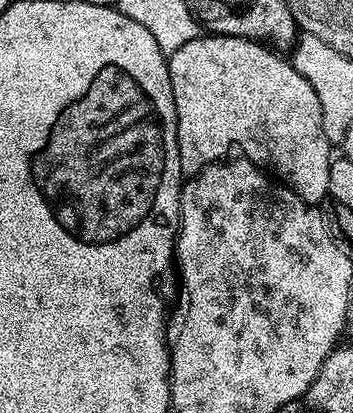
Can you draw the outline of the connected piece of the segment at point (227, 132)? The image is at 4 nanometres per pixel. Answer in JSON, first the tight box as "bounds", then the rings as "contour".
{"bounds":[167,35,333,205],"contour":[[[196,35],[191,41],[185,43],[175,53],[170,54],[167,62],[169,79],[173,87],[173,99],[175,100],[175,110],[177,111],[177,147],[181,155],[181,171],[185,175],[194,175],[200,173],[207,165],[213,165],[216,161],[224,160],[231,149],[231,145],[236,145],[240,149],[242,156],[246,160],[258,165],[260,169],[268,174],[274,175],[288,189],[297,194],[305,203],[310,205],[319,205],[328,200],[327,192],[329,191],[329,167],[333,160],[333,144],[326,138],[325,130],[322,126],[322,113],[320,100],[307,79],[300,75],[292,62],[285,56],[278,57],[275,53],[270,53],[266,44],[260,43],[254,39],[245,37],[221,37],[218,35]]]}

